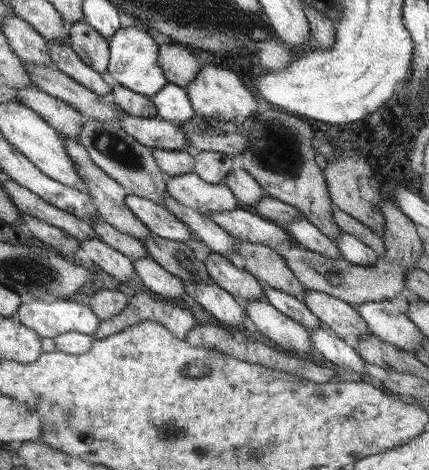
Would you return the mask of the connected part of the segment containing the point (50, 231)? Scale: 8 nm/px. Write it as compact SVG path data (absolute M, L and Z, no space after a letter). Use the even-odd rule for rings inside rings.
M22 214L22 221L38 240L56 248L55 251L63 256L77 259L76 251L80 243L72 235L28 214Z

